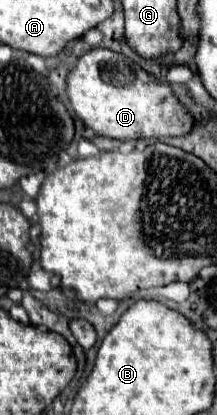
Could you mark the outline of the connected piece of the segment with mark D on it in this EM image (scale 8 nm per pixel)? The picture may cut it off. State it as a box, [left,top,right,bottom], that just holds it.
[67,49,193,137]

